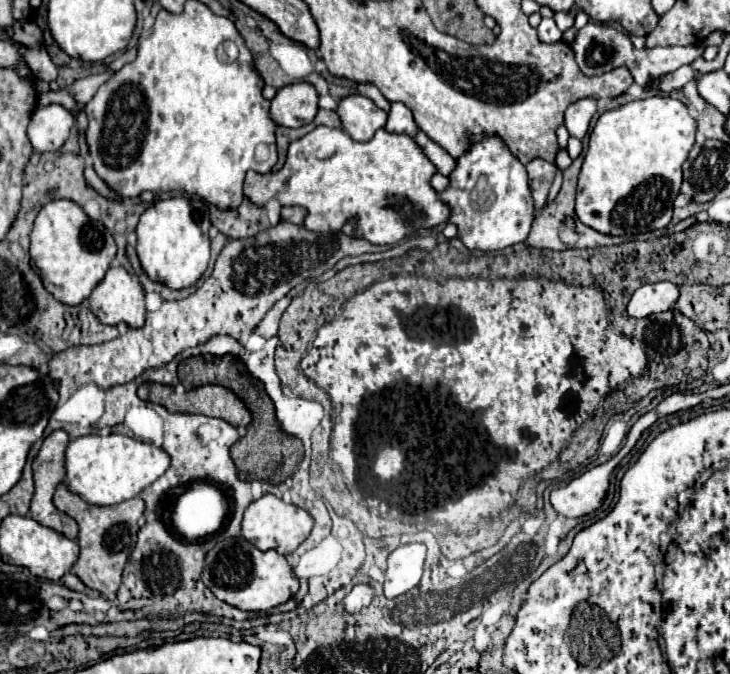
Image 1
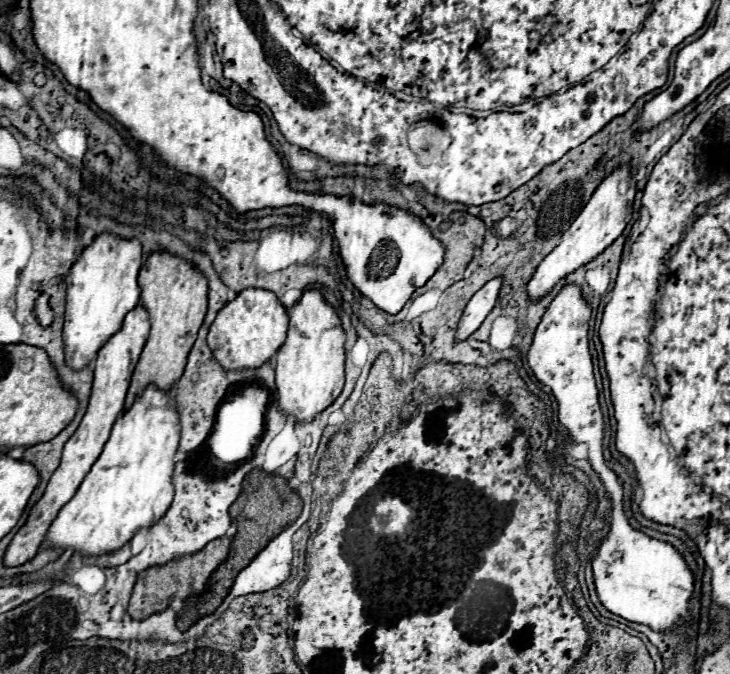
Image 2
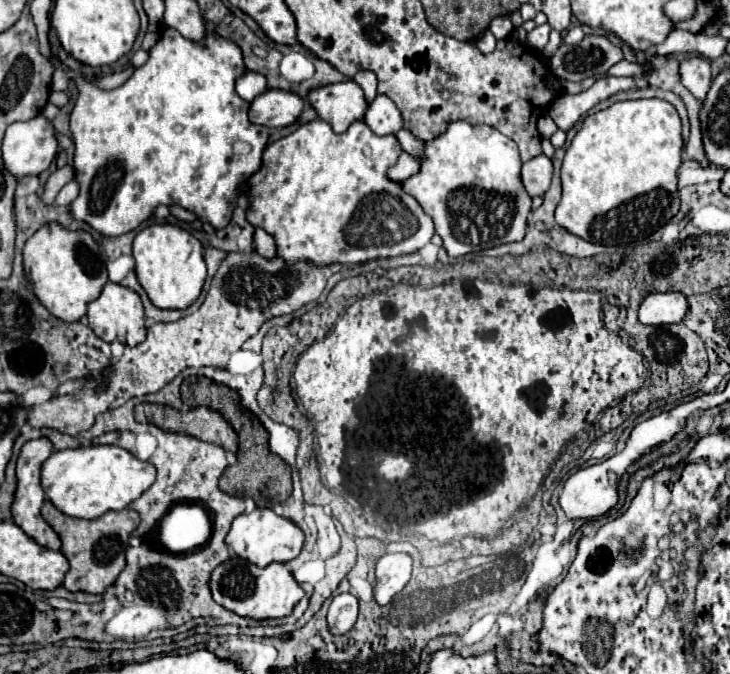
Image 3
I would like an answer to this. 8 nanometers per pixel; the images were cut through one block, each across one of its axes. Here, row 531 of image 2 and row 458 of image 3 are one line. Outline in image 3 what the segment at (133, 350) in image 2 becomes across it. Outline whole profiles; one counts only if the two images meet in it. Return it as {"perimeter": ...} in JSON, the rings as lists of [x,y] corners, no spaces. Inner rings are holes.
{"perimeter":[[[38,438],[38,440],[30,440],[22,446],[20,450],[20,456],[18,456],[18,466],[16,466],[16,476],[18,476],[18,490],[16,490],[16,498],[14,498],[14,504],[12,504],[12,516],[14,516],[14,522],[28,534],[32,536],[38,544],[42,544],[44,548],[50,548],[50,550],[60,550],[62,548],[62,542],[60,542],[60,536],[54,532],[54,528],[42,518],[40,514],[40,508],[44,504],[44,490],[42,490],[42,484],[40,484],[40,472],[42,472],[42,464],[48,460],[48,456],[54,452],[54,446],[48,438]]]}

